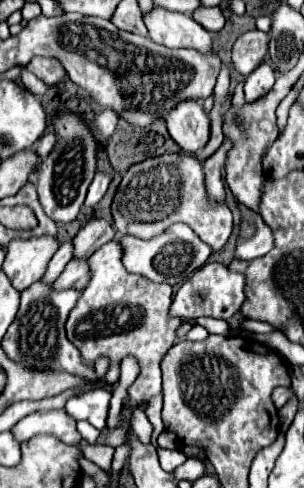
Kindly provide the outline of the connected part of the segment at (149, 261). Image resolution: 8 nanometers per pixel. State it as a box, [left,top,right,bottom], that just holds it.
[119,223,213,283]

